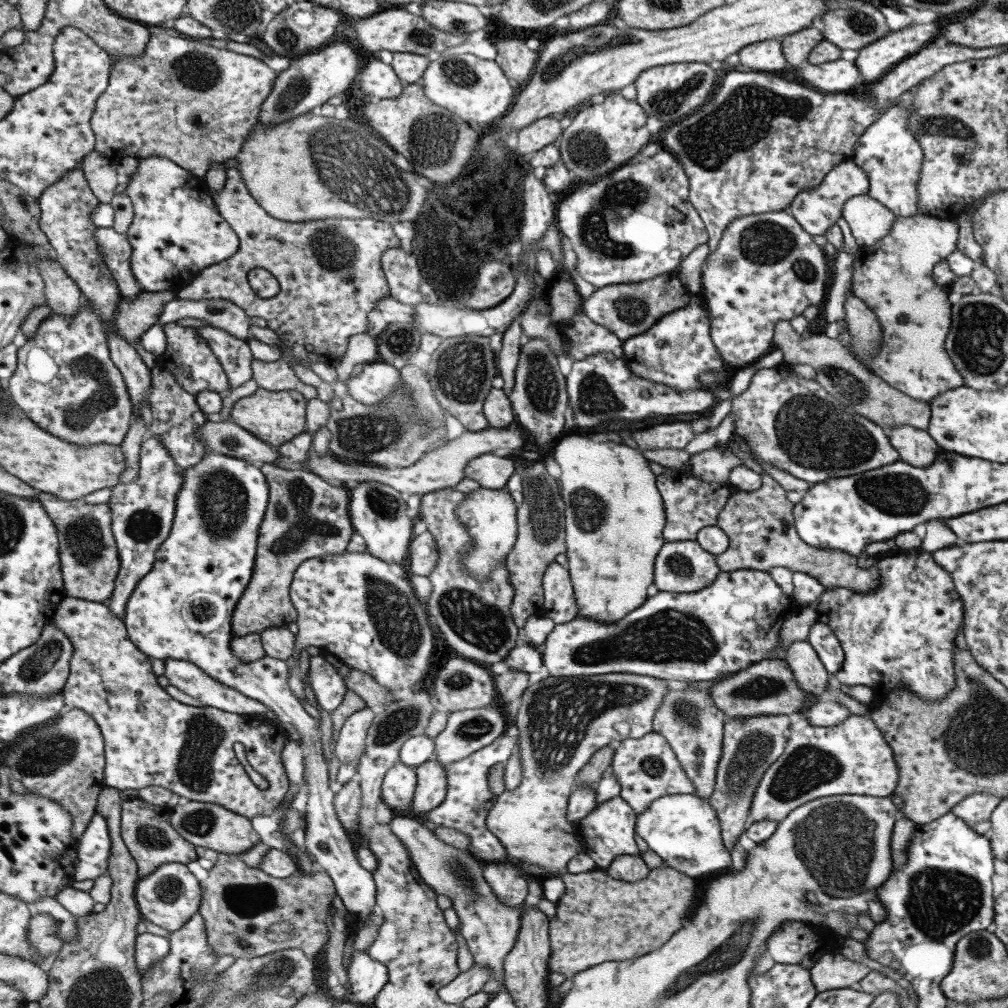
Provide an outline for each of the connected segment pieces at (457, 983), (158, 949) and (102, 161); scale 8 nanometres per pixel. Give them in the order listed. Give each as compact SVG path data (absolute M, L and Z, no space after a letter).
M473 963L469 970L461 972L451 982L441 987L437 991L437 996L439 1001L446 1004L461 1005L467 997L479 992L483 982L492 977L493 973L489 969Z
M145 932L135 937L133 960L139 980L149 968L163 962L167 954L169 954L169 944L164 936L153 936Z
M91 149L79 162L80 169L85 177L87 186L98 202L109 203L115 194L115 166L112 165L100 152Z

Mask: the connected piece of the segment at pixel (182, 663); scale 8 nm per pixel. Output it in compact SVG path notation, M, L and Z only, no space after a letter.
M166 658L162 661L164 664L163 676L167 678L168 684L175 686L177 690L185 692L185 694L188 694L191 698L195 698L195 700L198 700L205 706L215 707L219 710L238 715L263 714L271 711L268 706L261 704L258 700L243 696L243 694L237 692L233 687L225 686L213 680L213 678L197 667L196 664L191 664L191 662L186 660L175 660L172 658Z

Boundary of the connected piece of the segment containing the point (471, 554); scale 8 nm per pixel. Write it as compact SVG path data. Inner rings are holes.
M482 487L465 494L463 504L454 508L455 517L465 525L472 545L460 556L460 564L474 580L484 582L496 564L506 559L516 539L516 506L507 490L490 490Z

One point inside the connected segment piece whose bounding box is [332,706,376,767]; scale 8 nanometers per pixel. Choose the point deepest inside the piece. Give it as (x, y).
(349, 745)

